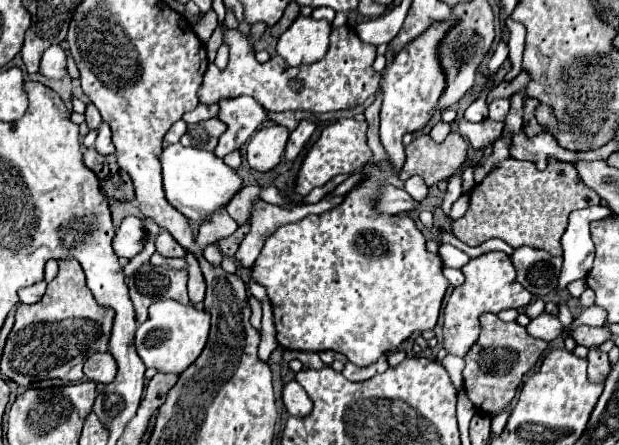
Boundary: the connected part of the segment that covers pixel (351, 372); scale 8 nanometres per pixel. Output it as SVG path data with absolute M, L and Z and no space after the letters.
M380 357L376 363L372 363L370 367L356 367L354 363L346 363L342 375L350 381L366 381L370 377L374 377L376 373L382 373L382 367L388 367L386 357Z

